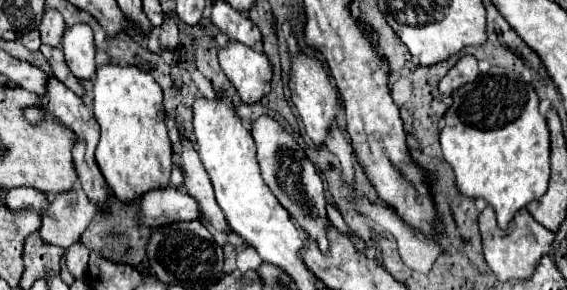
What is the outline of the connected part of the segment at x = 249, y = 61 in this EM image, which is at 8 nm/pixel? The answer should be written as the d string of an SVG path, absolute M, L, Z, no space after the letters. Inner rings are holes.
M228 41L218 49L220 67L234 83L244 103L254 103L270 91L272 65L262 51L256 51L240 41Z

